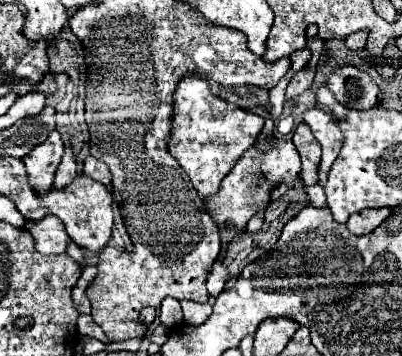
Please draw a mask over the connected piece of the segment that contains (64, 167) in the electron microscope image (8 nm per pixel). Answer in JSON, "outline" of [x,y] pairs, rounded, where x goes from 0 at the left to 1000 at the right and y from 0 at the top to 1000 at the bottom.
{"outline":[[[154,379],[154,396],[164,407],[164,430],[159,430],[159,441],[139,475],[139,492],[134,492],[134,531],[159,531],[189,497],[189,452],[184,452],[184,435],[174,419],[169,379]]]}

